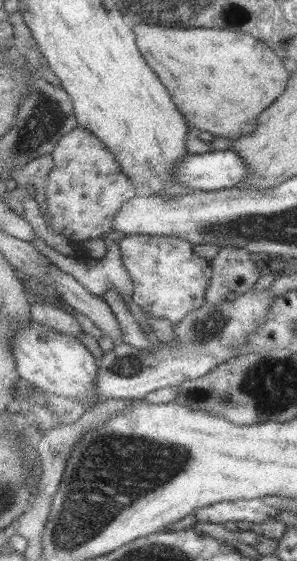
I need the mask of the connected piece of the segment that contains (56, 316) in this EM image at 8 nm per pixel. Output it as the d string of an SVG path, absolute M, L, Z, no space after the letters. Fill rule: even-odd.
M33 298L29 304L29 315L32 322L44 324L46 328L58 330L62 334L68 334L71 337L78 337L82 334L81 326L76 322L76 318L62 311L62 309L58 309L58 307L50 304L50 302L45 303Z

